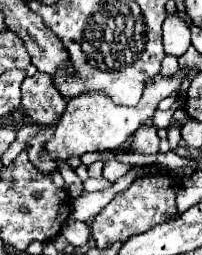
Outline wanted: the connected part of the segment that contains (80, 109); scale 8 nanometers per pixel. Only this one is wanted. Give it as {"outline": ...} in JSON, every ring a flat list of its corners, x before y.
{"outline":[[184,69,176,71,170,77,162,77,158,73,156,77,146,79,142,99,136,107,116,105,104,91,88,91,88,93,82,93,74,99,68,99,68,107,66,107,64,115,60,117,52,139,46,143,50,157,52,159,68,159,70,155,84,155,90,151,114,151,114,149,118,149,120,145,124,145,124,141,140,125,144,125,144,121,148,121,154,115,158,103,164,97,178,95,178,91,182,87,182,79,184,79]]}

